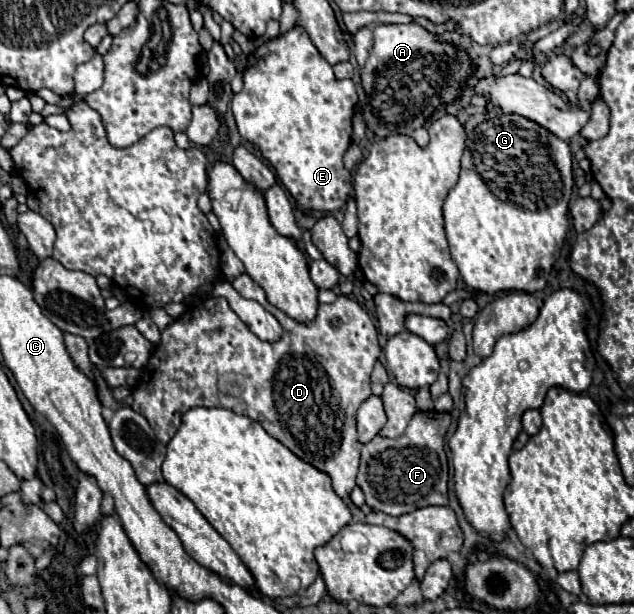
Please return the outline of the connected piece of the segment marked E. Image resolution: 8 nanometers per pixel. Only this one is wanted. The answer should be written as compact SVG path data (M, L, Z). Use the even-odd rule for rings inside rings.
M299 27L257 47L247 57L243 83L243 91L231 101L239 135L259 149L303 211L341 209L351 191L351 173L343 167L343 155L351 145L355 83L337 79Z

